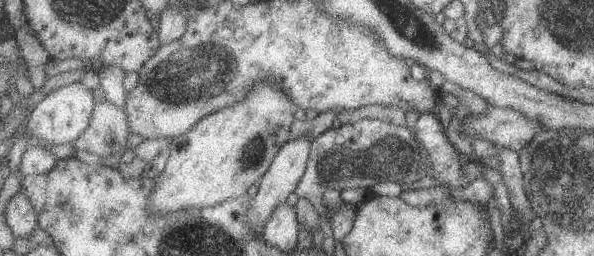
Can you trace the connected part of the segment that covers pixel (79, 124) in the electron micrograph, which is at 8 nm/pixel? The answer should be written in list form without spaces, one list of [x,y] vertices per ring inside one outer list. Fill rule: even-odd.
[[[81,82],[71,83],[50,92],[35,106],[26,130],[29,136],[44,140],[52,146],[58,144],[74,146],[75,140],[81,138],[89,128],[95,107],[93,90],[88,89]]]

